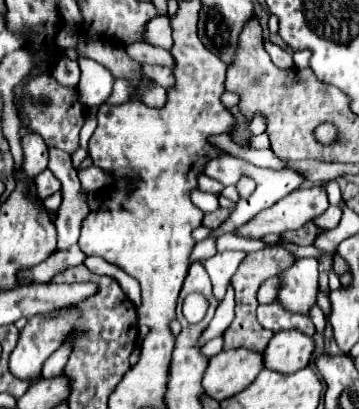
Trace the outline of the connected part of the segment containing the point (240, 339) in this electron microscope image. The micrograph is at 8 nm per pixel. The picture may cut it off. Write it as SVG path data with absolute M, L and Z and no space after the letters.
M264 248L264 250L258 250L258 252L246 254L246 258L240 262L240 266L238 266L238 270L232 278L232 286L236 290L236 318L234 318L232 326L224 332L224 350L248 348L248 350L262 352L264 346L268 346L268 342L272 338L272 332L262 328L256 322L256 306L258 306L256 292L258 292L258 288L264 280L280 274L280 270L288 269L294 261L294 255L286 248Z

